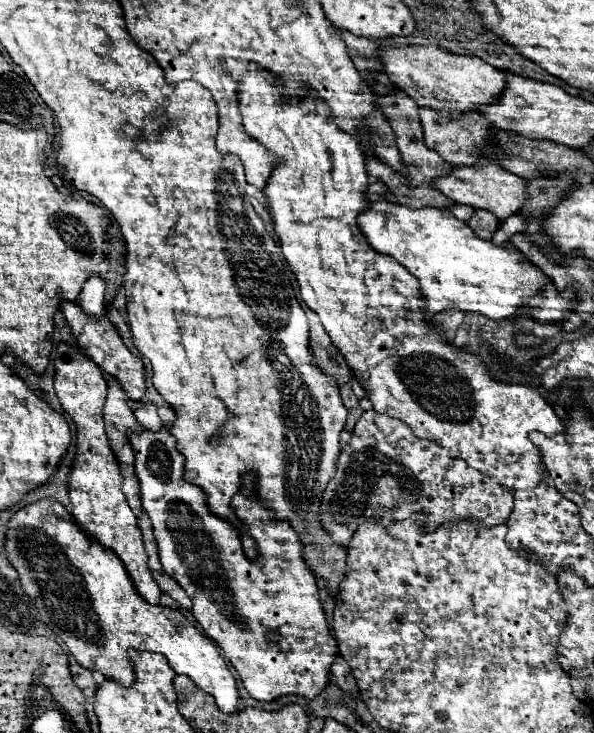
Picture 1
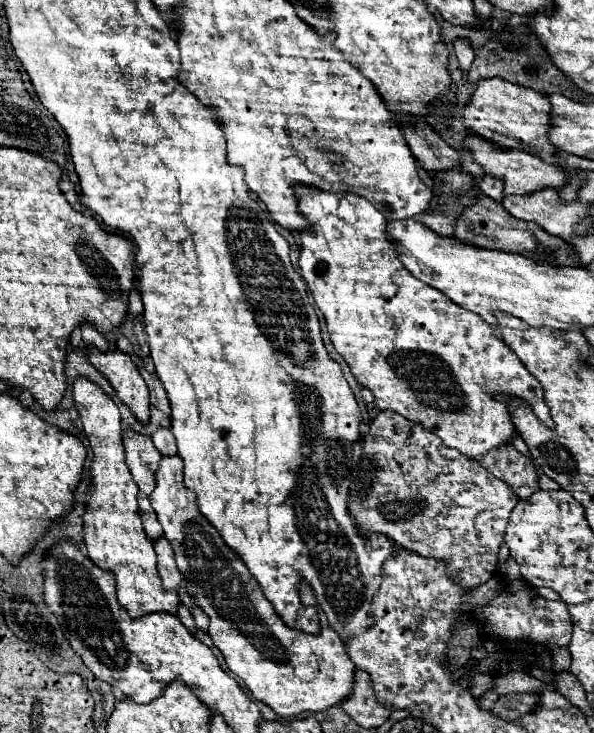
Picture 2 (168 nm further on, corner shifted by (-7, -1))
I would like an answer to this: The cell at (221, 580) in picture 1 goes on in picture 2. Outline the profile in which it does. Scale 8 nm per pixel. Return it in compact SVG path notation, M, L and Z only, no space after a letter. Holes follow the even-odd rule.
M179 455L161 457L159 469L155 471L155 481L157 481L157 487L149 497L151 505L157 513L159 523L163 525L167 541L173 547L175 561L185 579L187 591L193 597L193 601L207 613L209 635L211 635L215 647L223 653L231 673L235 673L237 677L241 677L245 681L245 685L249 687L251 695L257 701L263 701L277 715L283 715L283 717L299 715L303 711L325 711L327 707L341 703L351 693L355 665L349 659L341 637L329 627L329 623L315 599L315 593L311 591L311 585L303 581L299 587L299 597L305 607L315 607L319 611L321 633L317 633L317 635L297 631L281 621L281 617L277 615L277 611L273 609L269 599L263 595L257 579L253 575L249 575L249 569L245 567L241 557L235 551L231 551L231 547L225 547L225 541L221 539L217 529L205 519L205 515L201 515L201 511L197 507L197 495L193 495L193 491L189 491L183 485L183 459Z

